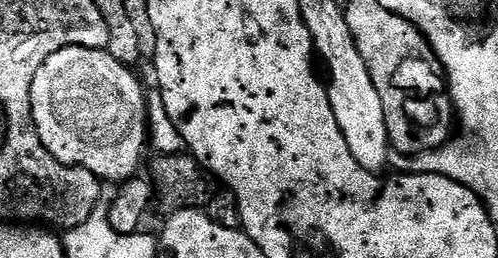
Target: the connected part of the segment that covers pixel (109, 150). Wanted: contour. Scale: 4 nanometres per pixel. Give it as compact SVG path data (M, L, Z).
M68 47L64 51L56 51L56 55L49 57L44 63L44 67L40 67L40 71L36 71L36 79L32 79L32 91L30 92L32 119L42 146L60 163L88 171L103 182L121 183L129 181L131 177L139 172L138 164L141 163L142 152L146 149L146 97L142 94L137 79L130 73L133 73L131 66L120 63L120 59L113 57L106 49Z

